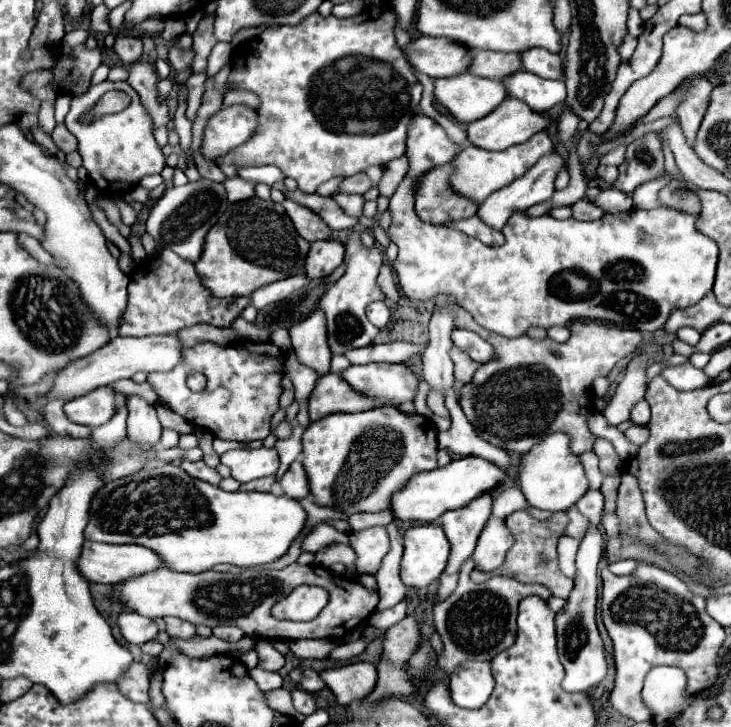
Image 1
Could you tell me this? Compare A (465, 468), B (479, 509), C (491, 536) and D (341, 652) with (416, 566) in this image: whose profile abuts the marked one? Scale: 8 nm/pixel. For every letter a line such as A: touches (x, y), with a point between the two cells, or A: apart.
A: touches (425, 523)
B: touches (450, 547)
C: apart
D: apart

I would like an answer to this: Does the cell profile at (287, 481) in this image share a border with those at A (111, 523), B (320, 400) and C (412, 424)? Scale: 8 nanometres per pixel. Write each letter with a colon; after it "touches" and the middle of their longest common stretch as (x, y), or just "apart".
A: touches (289, 496)
B: apart
C: touches (307, 476)

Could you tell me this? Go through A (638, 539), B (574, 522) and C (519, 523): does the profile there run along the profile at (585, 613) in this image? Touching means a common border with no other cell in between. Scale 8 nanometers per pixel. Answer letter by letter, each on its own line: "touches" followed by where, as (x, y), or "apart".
A: touches (604, 547)
B: touches (584, 532)
C: touches (571, 589)

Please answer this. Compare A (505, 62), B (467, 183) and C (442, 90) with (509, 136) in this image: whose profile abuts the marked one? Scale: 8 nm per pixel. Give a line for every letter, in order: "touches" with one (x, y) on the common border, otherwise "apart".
A: apart
B: touches (510, 146)
C: touches (489, 111)

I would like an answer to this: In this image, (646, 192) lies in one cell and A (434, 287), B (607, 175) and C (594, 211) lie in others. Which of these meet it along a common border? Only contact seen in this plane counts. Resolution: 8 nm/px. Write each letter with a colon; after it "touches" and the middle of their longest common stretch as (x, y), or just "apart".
A: touches (645, 209)
B: apart
C: apart

